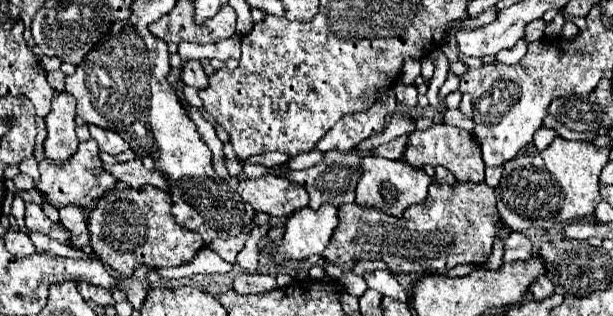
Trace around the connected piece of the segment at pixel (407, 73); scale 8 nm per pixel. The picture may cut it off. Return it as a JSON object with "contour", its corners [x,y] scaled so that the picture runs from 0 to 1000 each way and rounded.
{"contour":[[[666,187],[654,218],[653,256],[659,269],[672,269],[685,237],[685,187]]]}

